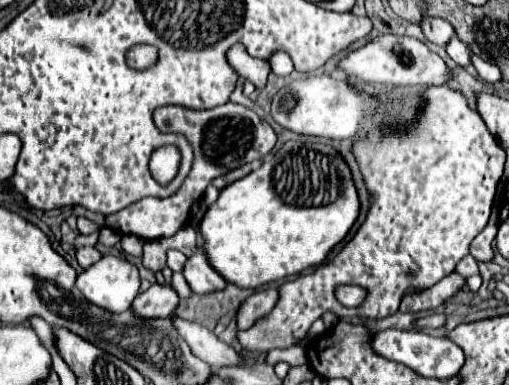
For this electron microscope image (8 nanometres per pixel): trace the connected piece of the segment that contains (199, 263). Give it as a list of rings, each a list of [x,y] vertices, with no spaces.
[[[198,221],[192,223],[192,227],[198,235],[198,243],[196,243],[196,253],[192,257],[188,257],[188,261],[184,265],[184,277],[186,277],[192,293],[204,295],[204,293],[220,291],[228,283],[220,273],[216,273],[216,269],[210,269],[210,265],[206,261],[206,253],[202,253],[202,235],[198,233]]]

